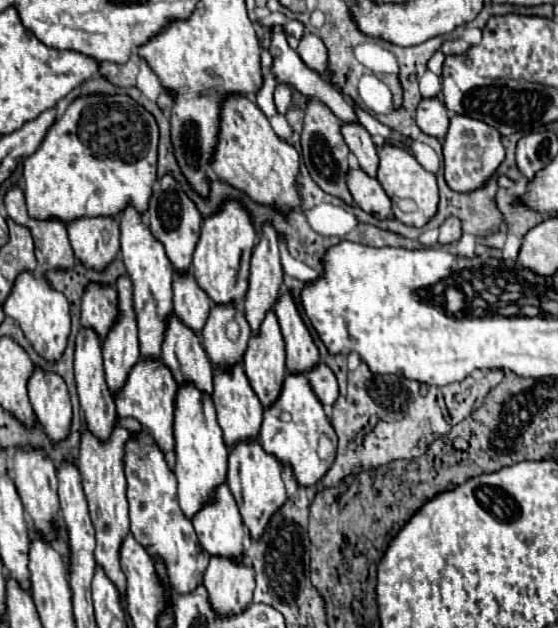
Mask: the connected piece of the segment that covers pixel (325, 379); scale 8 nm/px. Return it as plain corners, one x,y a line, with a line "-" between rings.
317,363
309,373
307,373
311,387
315,391
315,395
319,397
319,401
323,405
333,405
335,399
339,397
339,387
337,387
337,379
335,373
325,365
325,363

